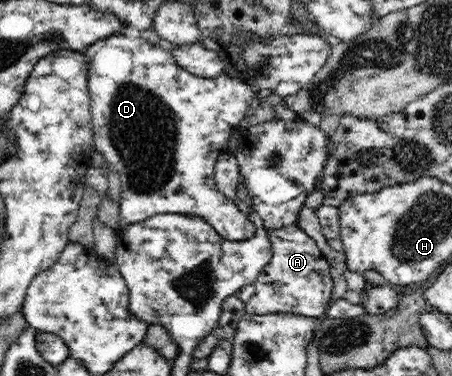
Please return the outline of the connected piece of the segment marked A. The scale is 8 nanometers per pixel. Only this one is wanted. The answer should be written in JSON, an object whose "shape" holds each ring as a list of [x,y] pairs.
{"shape":[[[299,223],[268,231],[273,254],[253,280],[256,293],[246,303],[245,312],[248,314],[298,312],[300,316],[324,317],[334,289],[330,262],[320,251],[316,241],[300,229]]]}

